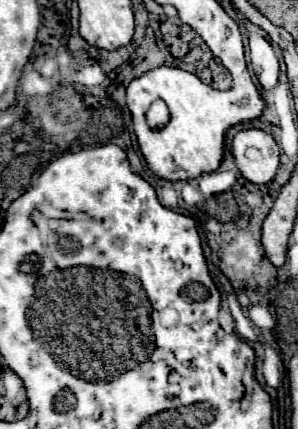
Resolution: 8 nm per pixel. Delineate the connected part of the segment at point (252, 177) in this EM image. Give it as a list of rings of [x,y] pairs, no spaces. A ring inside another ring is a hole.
[[[261,129],[239,131],[233,137],[233,155],[243,177],[257,185],[269,183],[279,167],[279,145]]]

